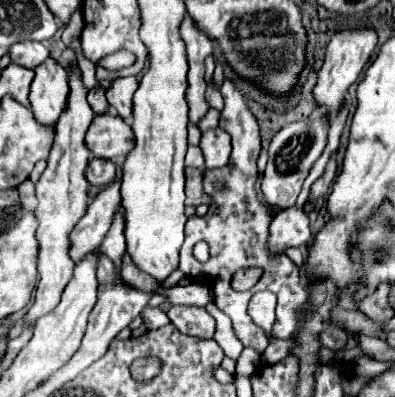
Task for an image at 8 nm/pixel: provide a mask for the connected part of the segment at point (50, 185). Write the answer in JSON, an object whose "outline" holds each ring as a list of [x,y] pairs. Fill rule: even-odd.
{"outline":[[[72,69],[70,77],[70,97],[68,97],[68,107],[66,113],[58,119],[56,123],[56,133],[54,133],[54,145],[48,157],[48,167],[42,173],[40,181],[36,183],[36,197],[38,197],[38,209],[36,209],[36,219],[38,219],[38,231],[36,239],[40,243],[40,255],[38,255],[38,273],[40,281],[36,287],[36,299],[32,307],[24,313],[24,325],[32,325],[36,319],[48,315],[58,303],[60,295],[72,277],[74,263],[68,257],[68,233],[72,227],[80,221],[80,217],[86,211],[88,205],[88,181],[84,177],[84,169],[88,165],[90,151],[86,149],[84,135],[88,131],[88,125],[92,123],[94,115],[92,109],[86,103],[86,85],[82,83],[82,77],[78,71]]]}

